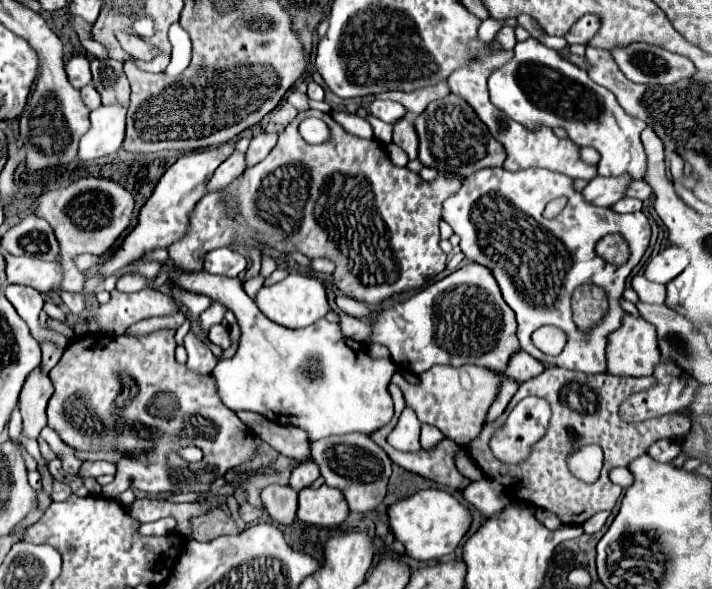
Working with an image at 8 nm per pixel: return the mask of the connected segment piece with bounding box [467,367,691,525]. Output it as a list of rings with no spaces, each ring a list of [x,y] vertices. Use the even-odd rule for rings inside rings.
[[[547,367],[541,375],[521,383],[519,391],[513,395],[511,403],[505,409],[505,415],[501,415],[497,421],[489,423],[477,439],[473,439],[467,449],[475,463],[481,467],[481,471],[491,477],[491,479],[507,479],[513,483],[513,497],[517,501],[553,511],[565,525],[581,525],[585,523],[591,515],[597,511],[611,511],[621,497],[623,489],[619,485],[613,485],[607,477],[607,473],[613,467],[619,465],[629,465],[633,459],[637,459],[641,453],[647,453],[647,445],[653,445],[659,439],[677,439],[683,437],[691,429],[691,421],[687,413],[669,413],[665,417],[641,421],[641,423],[625,423],[619,417],[619,405],[621,401],[635,393],[635,391],[645,391],[653,387],[653,377],[615,377],[609,373],[597,373],[597,375],[587,375],[587,373],[577,373],[569,371],[563,367]],[[535,395],[545,399],[551,405],[551,419],[547,433],[531,447],[531,453],[525,461],[517,465],[509,465],[493,457],[489,449],[489,439],[493,433],[505,423],[509,411],[513,409],[513,403],[519,403],[521,399]],[[589,441],[601,445],[605,453],[603,461],[603,471],[601,477],[595,483],[583,483],[577,481],[567,465],[565,457],[573,447],[577,445],[587,445]]]

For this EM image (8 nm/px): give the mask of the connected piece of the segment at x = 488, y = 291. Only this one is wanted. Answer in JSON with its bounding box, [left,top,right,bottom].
[365,263,519,375]

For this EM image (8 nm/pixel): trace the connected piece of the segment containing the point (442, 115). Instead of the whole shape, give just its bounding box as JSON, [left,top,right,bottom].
[413,93,505,179]

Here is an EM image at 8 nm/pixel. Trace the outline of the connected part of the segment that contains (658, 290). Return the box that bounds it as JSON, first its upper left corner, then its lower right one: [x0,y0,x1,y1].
[631,273,665,303]

